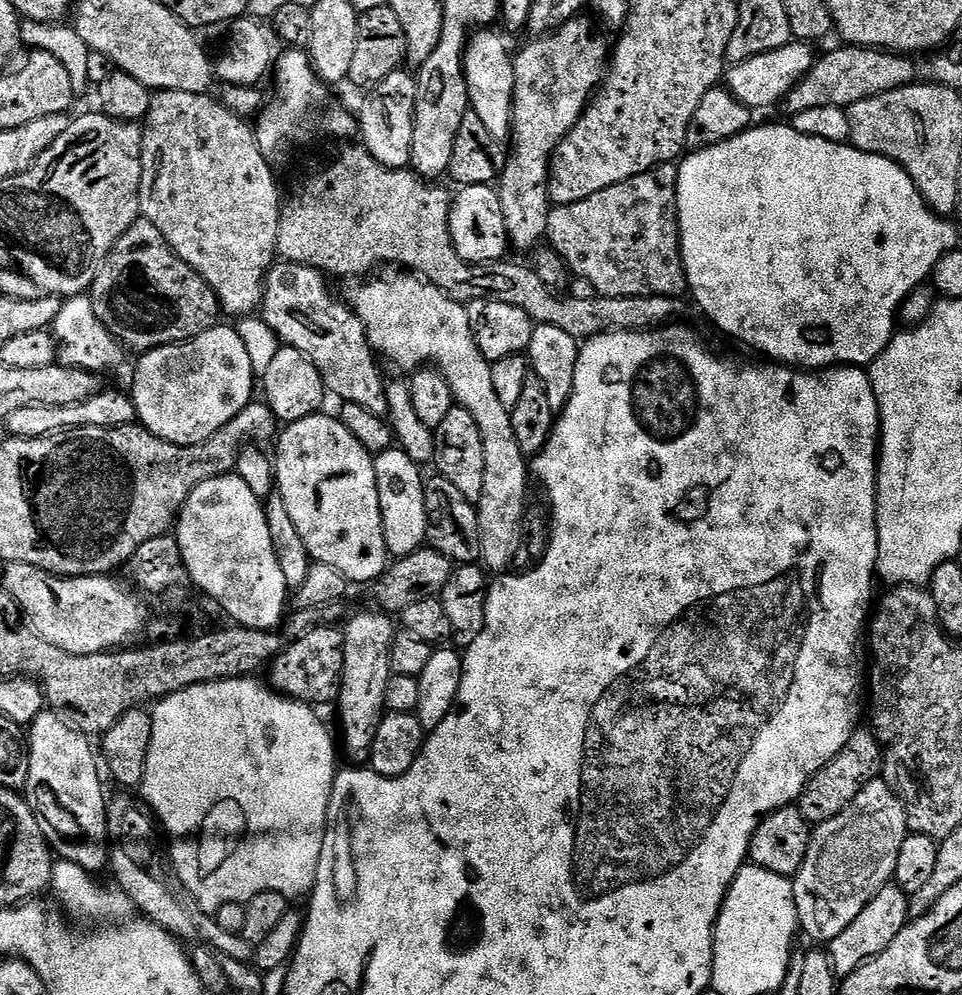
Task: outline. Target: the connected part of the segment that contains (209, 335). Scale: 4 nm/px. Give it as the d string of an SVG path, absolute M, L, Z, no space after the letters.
M217 326L193 340L152 348L139 359L130 387L137 421L171 444L202 442L253 403L250 353L235 327Z

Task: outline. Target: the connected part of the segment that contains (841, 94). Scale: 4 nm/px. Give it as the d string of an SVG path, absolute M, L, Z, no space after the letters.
M843 47L821 55L811 70L792 87L786 101L789 113L812 110L814 106L838 106L847 110L854 102L862 102L862 98L905 88L917 79L916 64L912 61L915 59L907 55L879 48Z

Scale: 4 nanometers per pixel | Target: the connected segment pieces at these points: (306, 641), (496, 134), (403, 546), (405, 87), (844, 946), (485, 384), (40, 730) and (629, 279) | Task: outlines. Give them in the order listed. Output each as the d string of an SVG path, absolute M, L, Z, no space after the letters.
M336 626L315 628L302 638L291 641L287 648L270 665L271 687L281 696L300 700L309 706L321 706L320 704L328 704L331 700L333 703L340 695L340 671L344 668L343 631Z
M476 30L471 33L468 46L464 50L464 77L468 87L470 111L478 114L478 119L486 126L486 131L495 140L504 142L512 134L512 99L514 98L514 59L508 53L504 40L496 30Z
M393 446L375 457L376 481L378 482L378 502L382 510L382 534L386 538L388 555L399 558L414 554L414 550L425 547L428 539L426 526L426 479L421 465L413 462L398 446Z
M411 71L386 74L378 86L367 93L358 111L358 140L378 162L387 168L407 169L410 165L410 145L414 142L414 106L416 105L416 77Z
M895 882L888 884L882 890L878 890L878 894L870 898L870 902L866 902L862 914L858 914L858 918L854 918L854 922L850 922L850 926L846 926L842 934L838 934L838 938L830 941L826 951L828 957L832 959L837 977L849 976L858 965L873 960L878 954L888 949L890 942L898 938L898 934L909 922L909 899L909 893L901 890Z
M407 270L385 272L388 272L385 276L377 275L361 283L365 284L350 300L351 307L366 330L373 352L383 359L385 356L405 374L427 364L435 366L446 378L453 401L474 414L474 422L478 422L482 434L482 454L486 454L482 498L475 501L482 538L480 560L489 573L503 573L522 545L520 527L528 508L528 476L530 480L529 461L518 446L518 438L514 438L511 411L502 406L494 390L492 366L474 342L467 307Z
M45 710L30 725L26 743L28 777L22 792L53 853L91 872L107 869L110 864L108 800L100 781L102 768L97 753L96 756L92 753L93 741L72 727L60 713Z
M675 163L659 164L626 182L598 190L598 194L590 194L590 198L582 198L582 202L553 207L548 219L547 243L564 259L569 273L589 281L599 295L683 297L688 292L688 279L680 253L680 217L676 210L679 173Z

